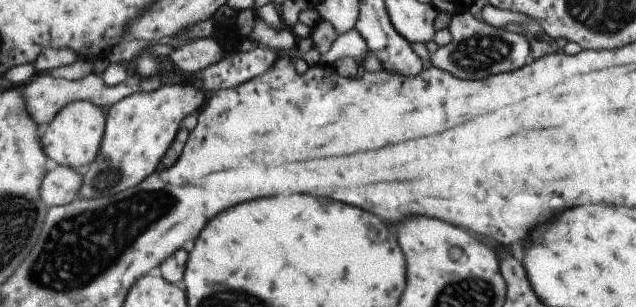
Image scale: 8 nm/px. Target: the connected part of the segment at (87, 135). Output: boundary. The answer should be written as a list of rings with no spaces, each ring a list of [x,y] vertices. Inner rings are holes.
[[[76,100],[58,110],[52,121],[42,128],[41,148],[51,165],[82,167],[98,153],[105,124],[104,110],[86,100]]]

